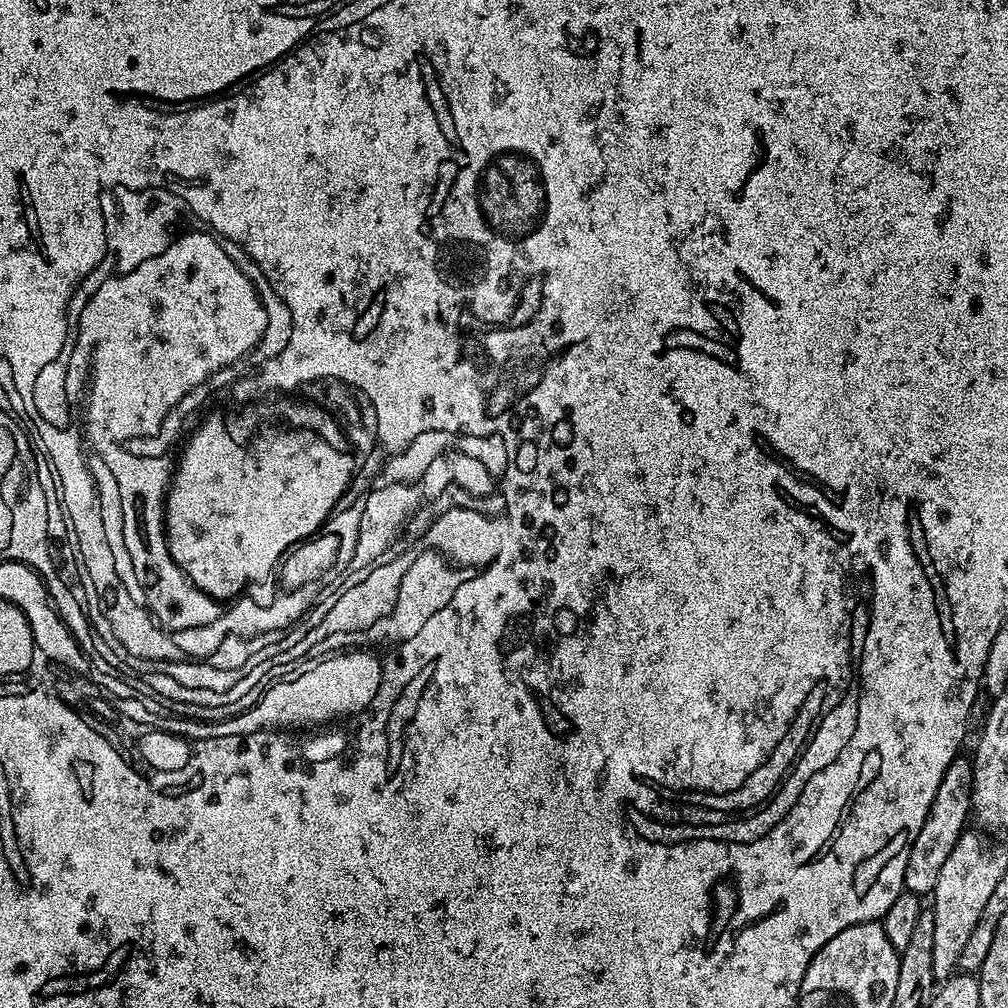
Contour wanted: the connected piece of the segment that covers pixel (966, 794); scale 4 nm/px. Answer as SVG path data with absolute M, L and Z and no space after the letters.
M958 754L946 766L946 774L942 774L942 782L938 782L938 794L934 794L934 802L926 814L926 822L922 822L922 830L914 838L910 846L910 854L904 871L904 886L907 891L921 898L931 897L934 886L938 886L938 870L942 870L946 858L950 858L950 850L958 842L958 838L966 831L967 820L972 816L972 760Z

